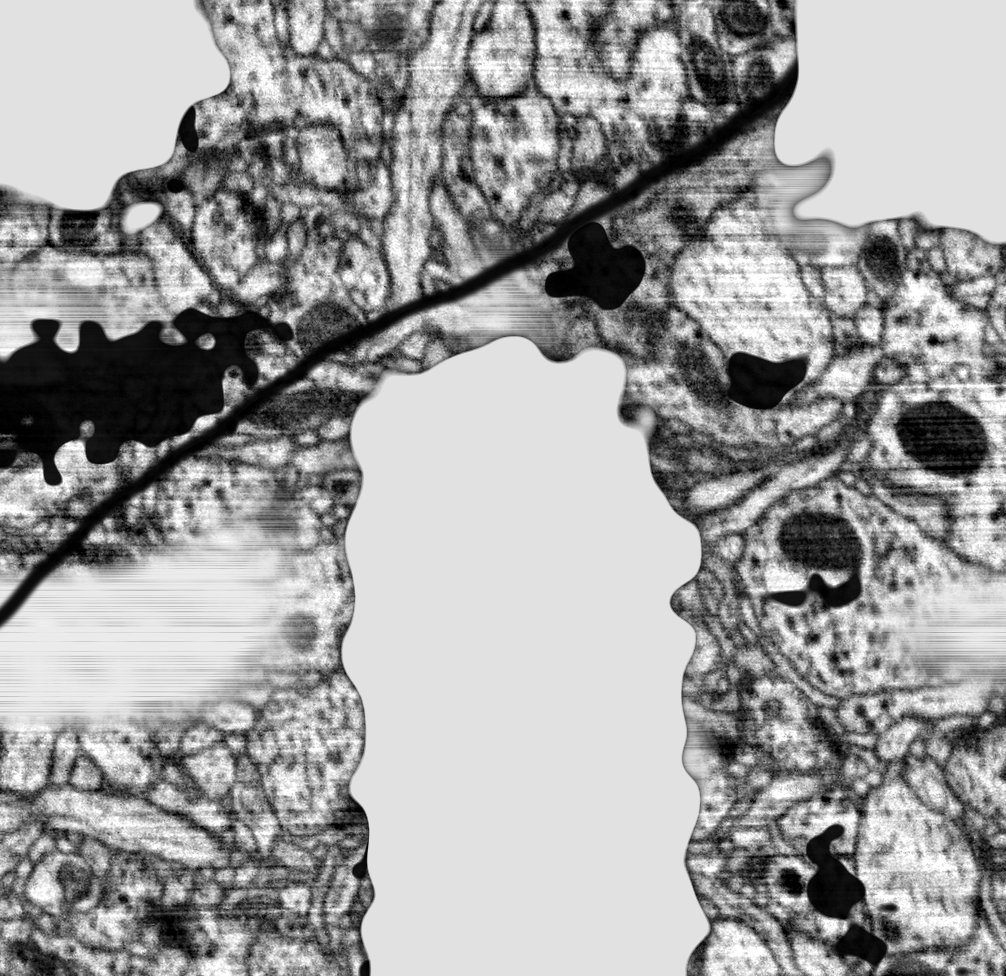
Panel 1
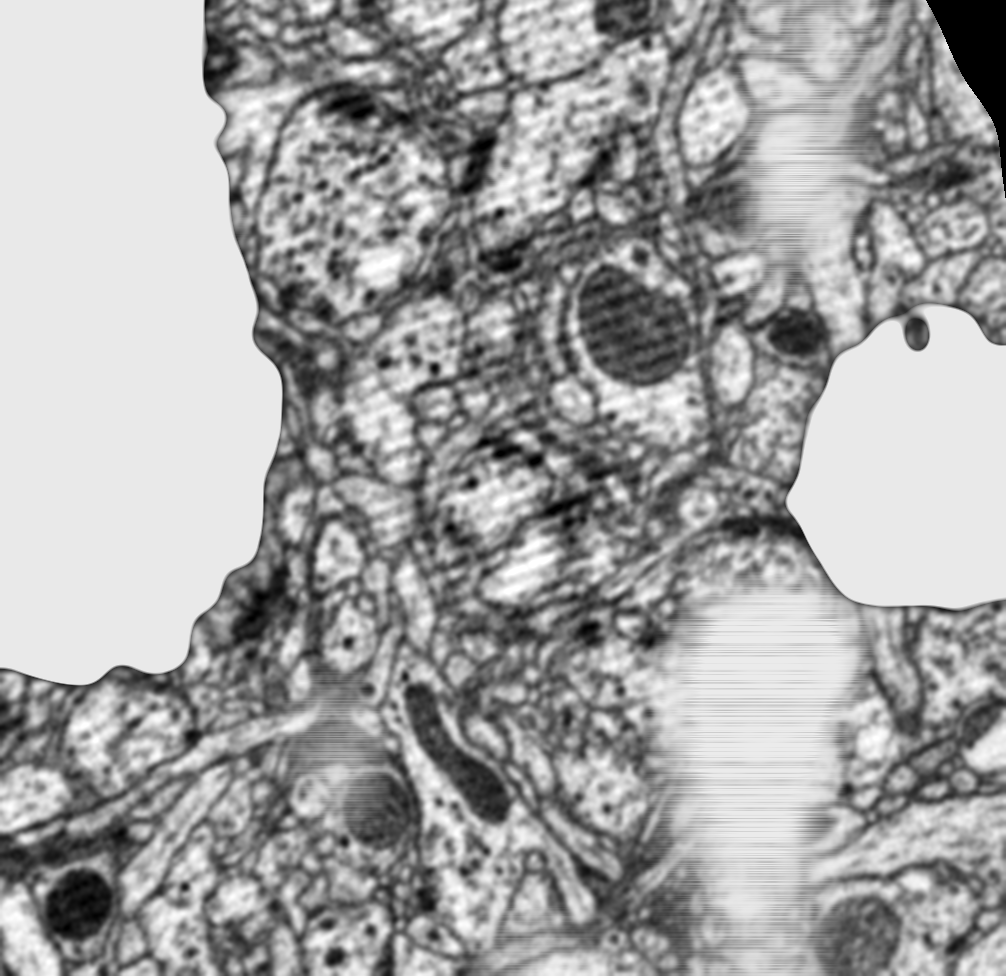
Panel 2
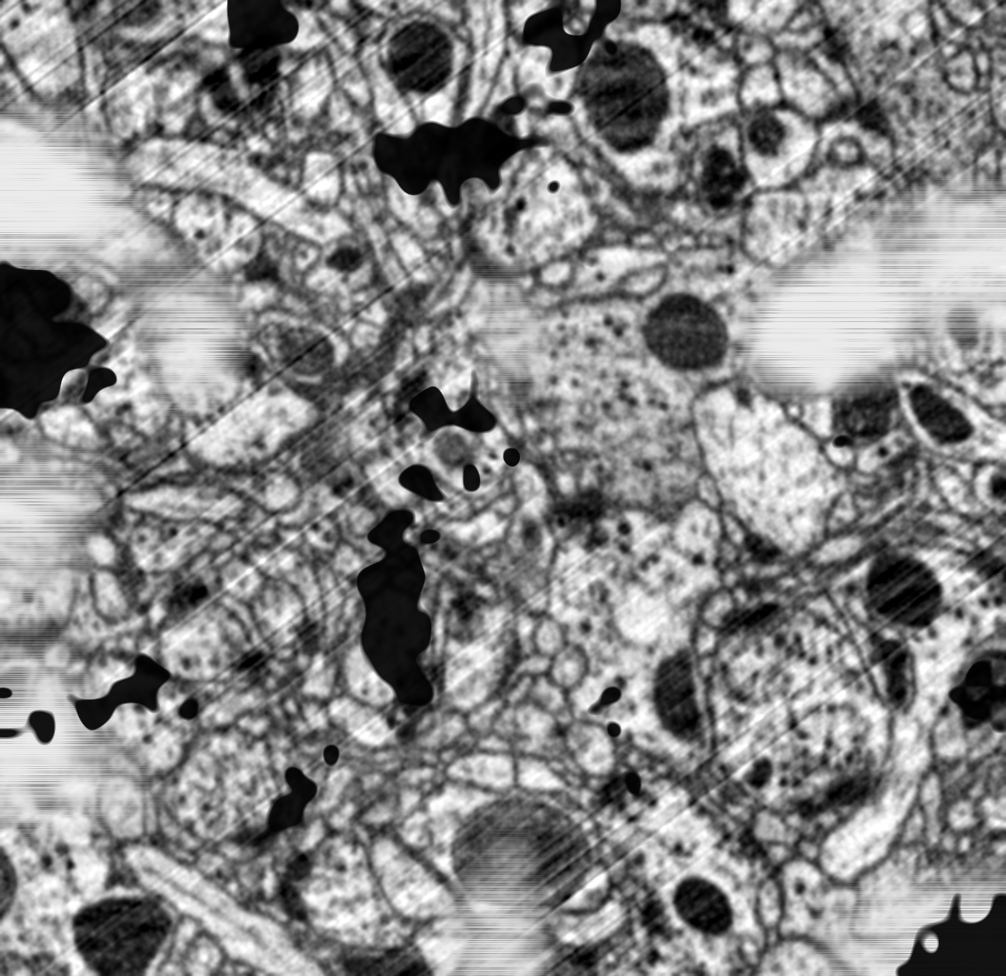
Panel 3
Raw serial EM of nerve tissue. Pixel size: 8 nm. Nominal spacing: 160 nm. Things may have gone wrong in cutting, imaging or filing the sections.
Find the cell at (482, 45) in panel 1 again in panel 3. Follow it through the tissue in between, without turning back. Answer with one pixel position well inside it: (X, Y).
(546, 79)

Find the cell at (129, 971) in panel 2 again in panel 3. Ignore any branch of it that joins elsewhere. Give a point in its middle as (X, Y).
(313, 83)

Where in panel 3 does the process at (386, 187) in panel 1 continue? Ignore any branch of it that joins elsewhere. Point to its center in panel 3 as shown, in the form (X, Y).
(408, 248)

